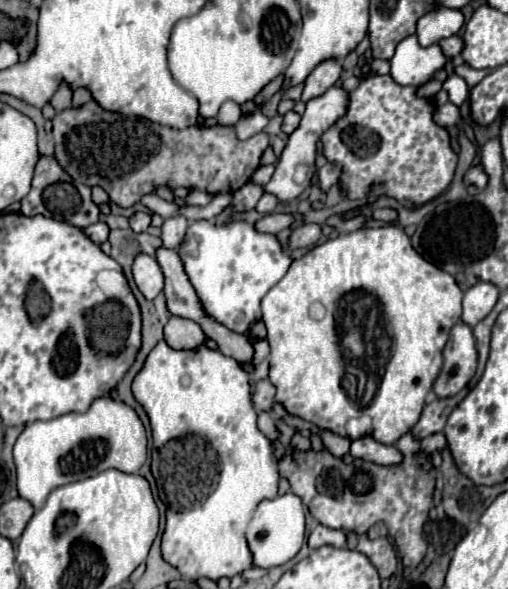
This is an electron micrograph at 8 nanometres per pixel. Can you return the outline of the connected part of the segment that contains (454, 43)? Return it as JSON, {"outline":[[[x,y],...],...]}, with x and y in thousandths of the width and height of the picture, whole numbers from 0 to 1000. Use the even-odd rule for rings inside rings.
{"outline":[[[888,59],[888,63],[880,63],[880,66],[868,66],[868,70],[864,70],[864,80],[872,83],[872,90],[876,90],[880,100],[892,100],[892,97],[900,97],[900,93],[907,90],[911,70],[907,70],[904,59]]]}

